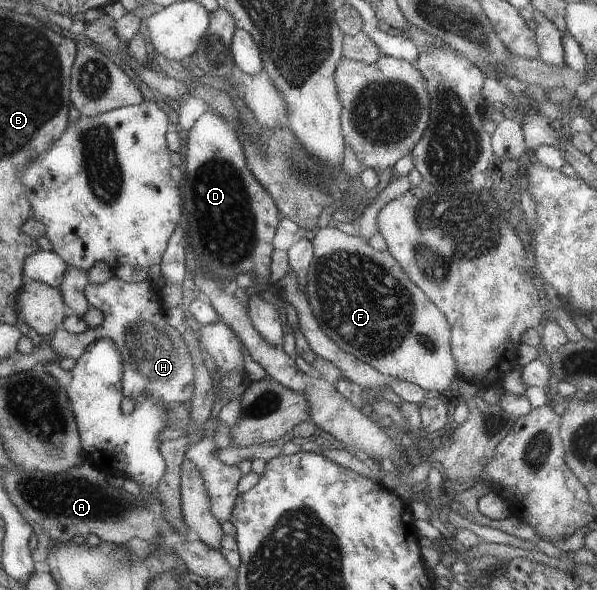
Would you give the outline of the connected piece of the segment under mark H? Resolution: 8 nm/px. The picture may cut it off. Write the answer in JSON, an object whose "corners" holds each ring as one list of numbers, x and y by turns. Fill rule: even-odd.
{"corners":[[112,276,103,283,86,283,83,288,84,296,90,307,97,308,103,314,102,322,97,327,87,327,76,334,58,328,53,332,52,337,46,336,47,343,54,349,58,357,68,356,68,358,76,360,87,344,100,338,110,339,120,351,122,364,121,394,124,397,135,402,137,396,145,393,145,396,152,396,164,405,189,402,193,384,192,360,181,343,179,336,181,332,170,327,164,320,162,304,161,309,154,312,154,291,152,283,148,279,127,283,116,276]]}

